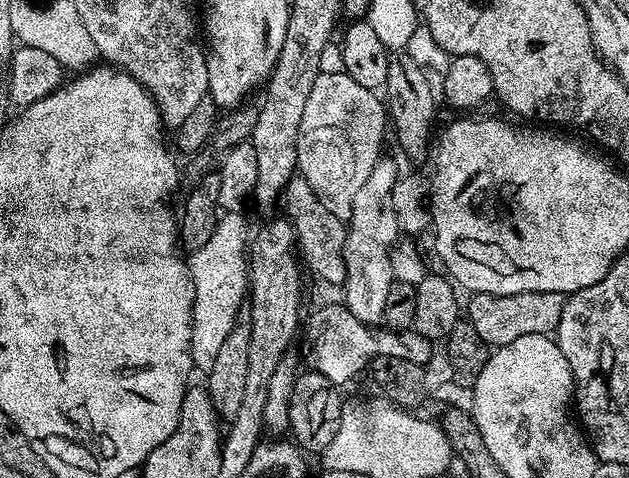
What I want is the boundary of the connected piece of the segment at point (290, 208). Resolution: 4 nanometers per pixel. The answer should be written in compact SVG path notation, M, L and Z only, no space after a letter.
M299 174L294 175L283 190L281 206L282 209L285 208L286 217L293 225L295 240L307 268L307 263L309 263L310 270L319 279L326 280L329 284L337 284L337 286L344 285L346 221L335 218L335 214L331 214L331 210L323 206L315 190L311 190L309 183Z

